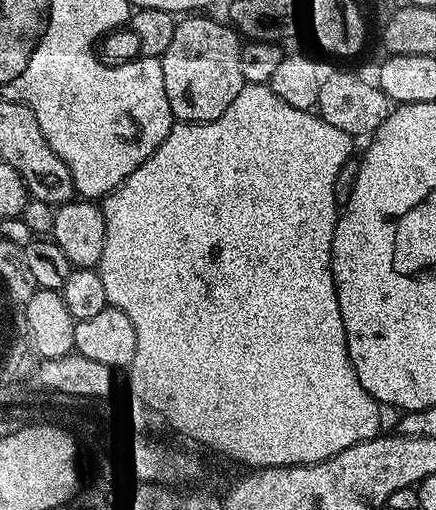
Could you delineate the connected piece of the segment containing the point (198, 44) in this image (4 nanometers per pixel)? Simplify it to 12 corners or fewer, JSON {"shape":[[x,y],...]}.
{"shape":[[181,18],[159,58],[173,120],[222,117],[245,85],[241,36]]}

